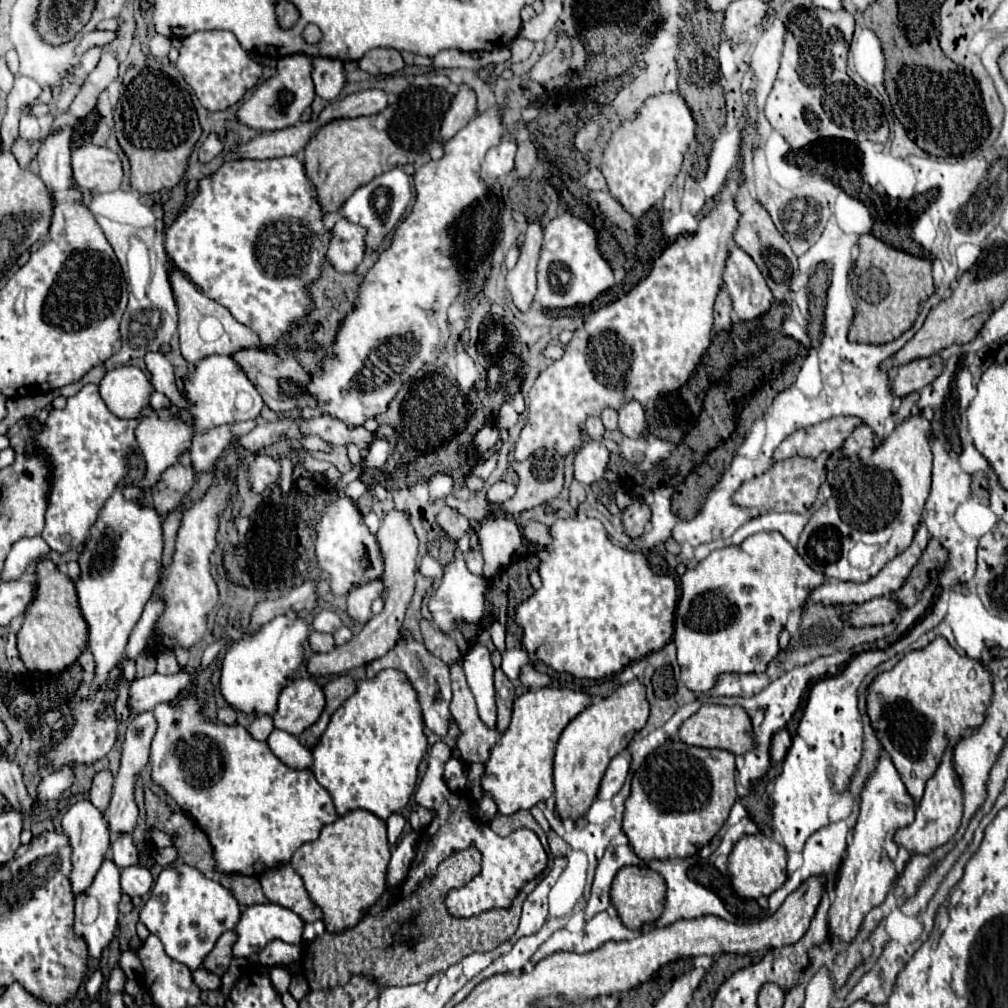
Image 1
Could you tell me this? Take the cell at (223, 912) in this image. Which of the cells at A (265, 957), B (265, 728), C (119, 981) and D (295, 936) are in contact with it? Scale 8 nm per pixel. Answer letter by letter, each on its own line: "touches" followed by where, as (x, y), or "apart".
A: apart
B: apart
C: apart
D: touches (238, 920)

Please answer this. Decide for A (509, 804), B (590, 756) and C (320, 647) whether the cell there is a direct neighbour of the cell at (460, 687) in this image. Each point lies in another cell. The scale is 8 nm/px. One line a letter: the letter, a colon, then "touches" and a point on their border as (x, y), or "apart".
A: touches (490, 752)
B: apart
C: apart

